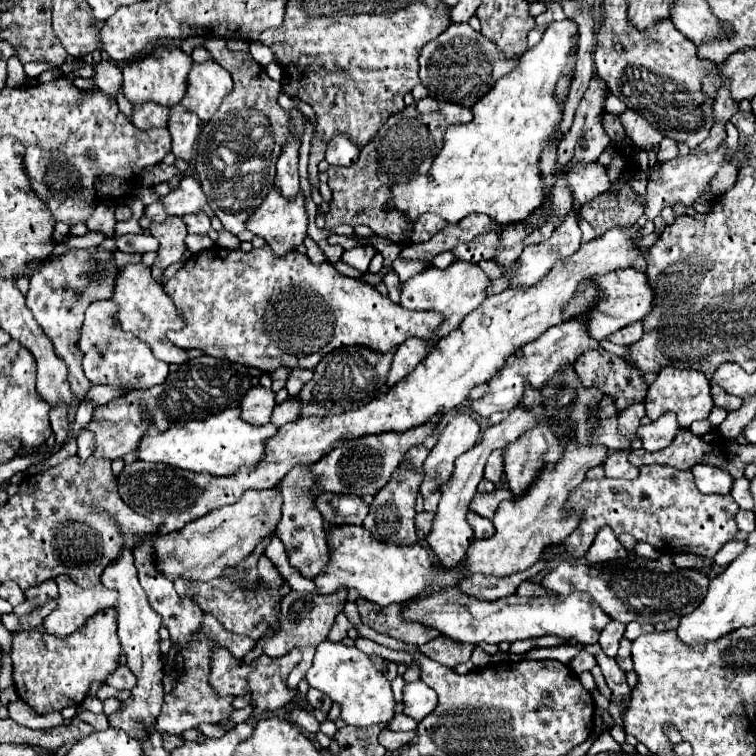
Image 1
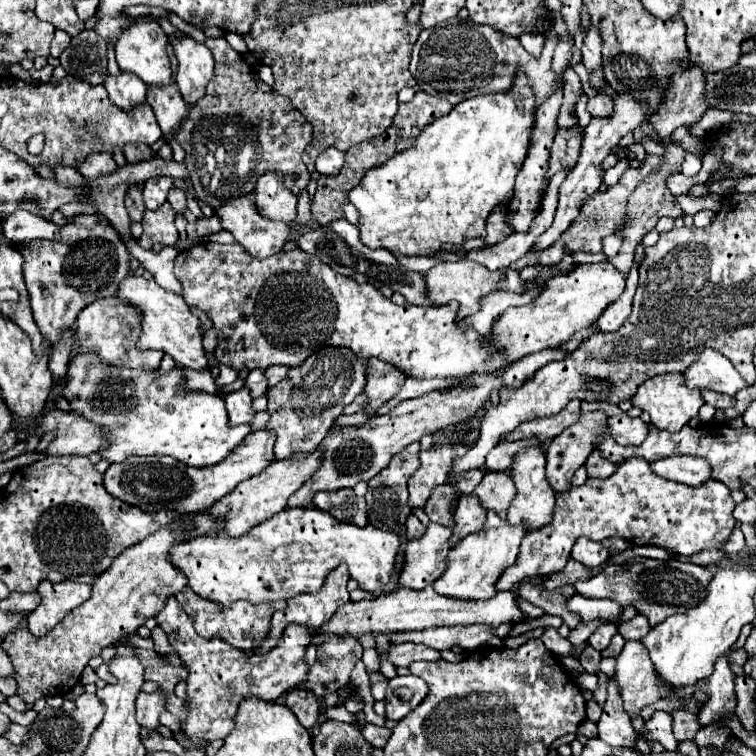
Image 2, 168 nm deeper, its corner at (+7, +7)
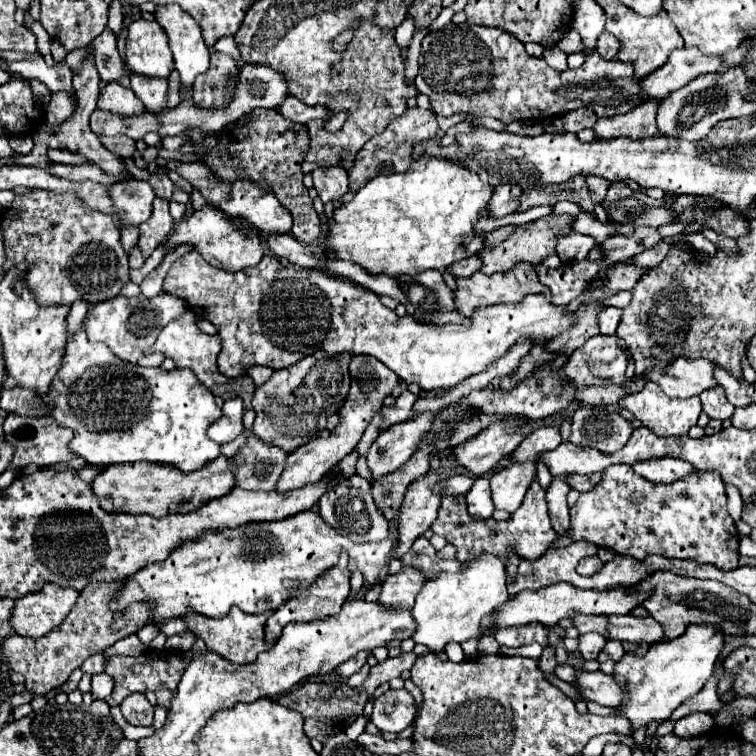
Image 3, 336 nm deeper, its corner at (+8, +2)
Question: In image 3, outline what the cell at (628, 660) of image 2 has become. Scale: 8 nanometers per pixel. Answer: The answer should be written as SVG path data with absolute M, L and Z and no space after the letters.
M578 671L578 691L584 699L614 709L626 699L624 685L614 675L606 675L602 671Z

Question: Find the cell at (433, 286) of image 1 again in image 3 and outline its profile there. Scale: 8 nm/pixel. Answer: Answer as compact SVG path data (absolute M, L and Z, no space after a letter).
M518 263L514 269L506 273L494 273L494 275L486 275L478 271L470 277L456 279L456 285L458 287L454 291L454 305L456 305L456 311L462 313L464 317L470 317L476 307L488 307L498 303L520 303L528 293L546 293L546 297L550 297L546 285L540 283L538 273L530 263Z

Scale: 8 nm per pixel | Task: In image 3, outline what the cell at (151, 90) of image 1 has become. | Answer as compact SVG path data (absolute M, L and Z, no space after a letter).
M138 19L128 25L124 57L128 69L144 77L168 79L174 69L168 37L156 21Z

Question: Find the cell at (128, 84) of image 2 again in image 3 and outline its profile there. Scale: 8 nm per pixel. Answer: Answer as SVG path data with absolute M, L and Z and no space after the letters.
M106 29L90 45L96 53L96 67L98 67L100 79L106 83L120 83L120 79L124 77L124 63L116 49L114 33Z

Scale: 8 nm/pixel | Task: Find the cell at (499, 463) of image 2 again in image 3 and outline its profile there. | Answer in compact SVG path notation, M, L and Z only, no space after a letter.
M544 425L544 427L538 427L534 433L530 433L530 437L526 437L522 441L522 445L518 445L518 449L514 449L510 459L514 463L524 463L524 461L538 463L538 457L544 451L556 449L560 443L562 443L560 429L554 425Z

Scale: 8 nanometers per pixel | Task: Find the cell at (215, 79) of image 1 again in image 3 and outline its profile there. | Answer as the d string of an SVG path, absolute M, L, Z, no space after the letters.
M180 5L158 7L156 21L168 35L182 87L192 87L196 75L206 73L210 67L210 51L202 39L198 23L182 11Z

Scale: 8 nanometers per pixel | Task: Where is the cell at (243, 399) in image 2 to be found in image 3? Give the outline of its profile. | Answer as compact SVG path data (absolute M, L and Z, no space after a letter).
M242 399L226 401L222 407L222 417L214 425L210 425L210 429L208 429L210 439L216 443L228 443L236 435L240 435L244 431L242 413L244 413Z

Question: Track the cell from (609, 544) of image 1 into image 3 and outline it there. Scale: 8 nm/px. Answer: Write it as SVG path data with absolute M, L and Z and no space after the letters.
M592 555L592 557L584 557L584 559L578 563L576 571L578 571L580 575L586 575L586 577L590 577L590 575L598 573L602 567L604 567L604 563L598 559L598 555Z

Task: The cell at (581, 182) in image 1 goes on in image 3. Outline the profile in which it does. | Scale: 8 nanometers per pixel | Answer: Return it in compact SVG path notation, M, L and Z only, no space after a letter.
M474 255L474 257L466 257L462 261L456 261L448 269L454 273L454 277L468 277L468 275L480 271L480 267L482 267L482 259Z

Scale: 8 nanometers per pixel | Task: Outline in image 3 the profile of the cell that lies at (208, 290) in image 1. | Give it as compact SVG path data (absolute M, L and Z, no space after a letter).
M190 251L182 255L168 271L164 279L164 291L176 295L186 301L190 309L196 309L204 319L208 319L222 339L222 351L218 355L218 369L224 377L236 379L246 377L250 367L266 365L272 369L284 369L296 365L302 357L324 349L330 355L350 353L350 355L370 355L382 361L388 369L392 369L404 383L416 383L422 391L432 389L450 389L464 381L466 377L482 373L488 365L492 365L498 357L508 353L520 339L532 341L552 341L560 333L574 327L576 315L564 305L554 305L546 299L546 295L526 295L518 305L494 305L494 307L478 307L470 325L430 325L416 321L410 315L398 317L392 309L384 307L380 299L350 281L332 277L318 269L302 269L302 267L282 267L274 255L264 255L264 259L256 267L248 267L236 273L218 269L204 261L198 251Z

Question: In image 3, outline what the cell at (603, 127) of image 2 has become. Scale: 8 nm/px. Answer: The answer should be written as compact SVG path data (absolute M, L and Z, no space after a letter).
M746 41L746 43L738 45L734 51L728 51L728 53L724 53L722 57L706 57L706 55L702 55L698 49L694 49L694 47L692 47L692 49L686 49L686 47L684 47L684 49L676 49L676 51L668 57L666 65L662 65L660 69L656 69L654 73L650 73L648 77L644 77L644 79L640 81L642 99L644 99L644 101L646 101L646 99L662 99L662 97L666 97L666 93L672 93L672 91L680 89L682 85L690 83L694 77L698 77L698 75L702 75L702 73L726 71L726 69L738 65L738 63L748 55L750 49L752 49L752 41Z

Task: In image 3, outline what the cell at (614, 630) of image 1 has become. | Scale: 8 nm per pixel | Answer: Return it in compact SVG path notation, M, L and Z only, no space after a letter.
M586 633L586 635L580 635L580 647L578 647L578 651L580 651L580 655L584 657L584 659L596 659L598 657L598 653L604 649L604 645L606 645L606 639L600 635L600 633Z

